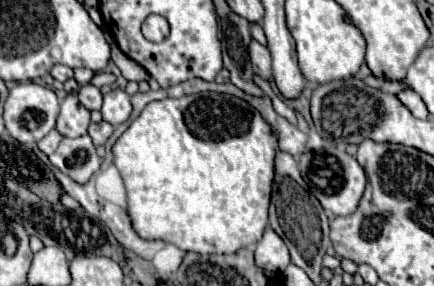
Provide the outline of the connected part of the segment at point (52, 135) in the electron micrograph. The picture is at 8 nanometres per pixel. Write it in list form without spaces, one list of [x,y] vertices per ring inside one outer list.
[[[52,129],[44,139],[38,141],[38,147],[40,147],[40,151],[44,151],[46,155],[52,155],[52,153],[56,151],[56,147],[60,145],[60,139],[62,139],[62,135],[60,135],[56,129]]]

